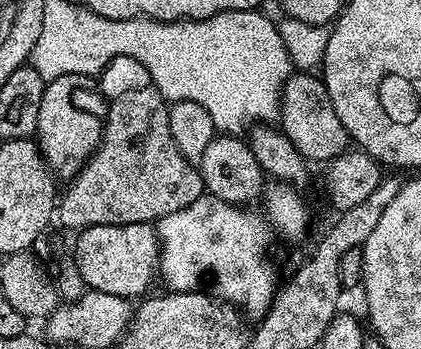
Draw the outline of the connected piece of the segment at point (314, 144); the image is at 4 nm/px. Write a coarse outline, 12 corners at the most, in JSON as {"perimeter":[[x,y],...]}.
{"perimeter":[[290,74],[279,127],[313,165],[351,147],[324,78]]}

